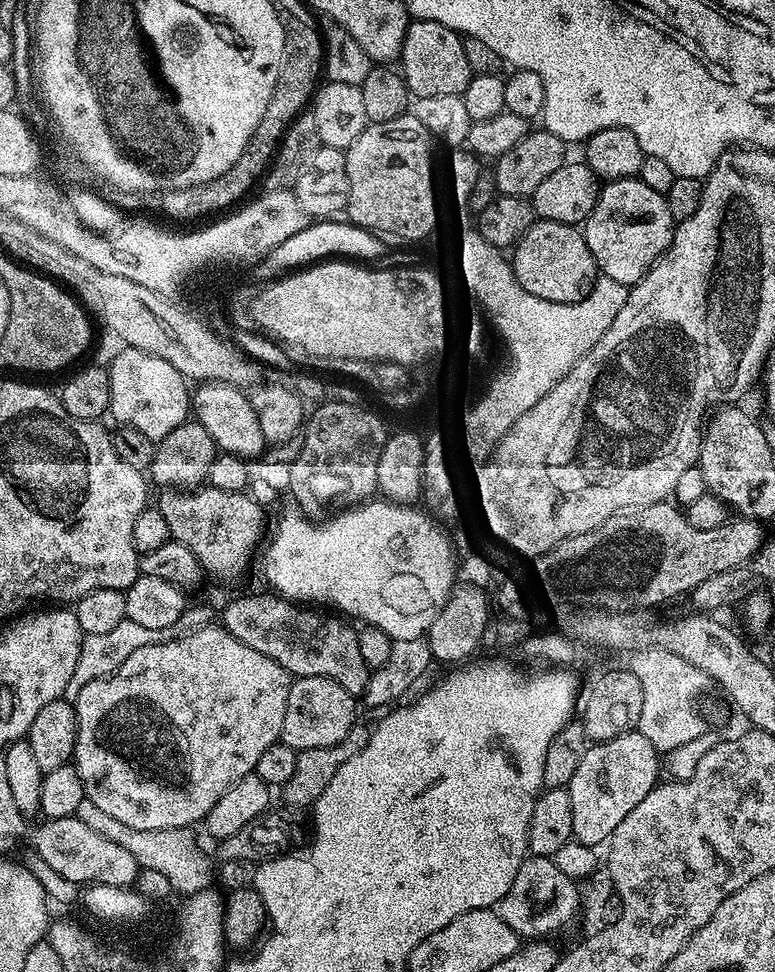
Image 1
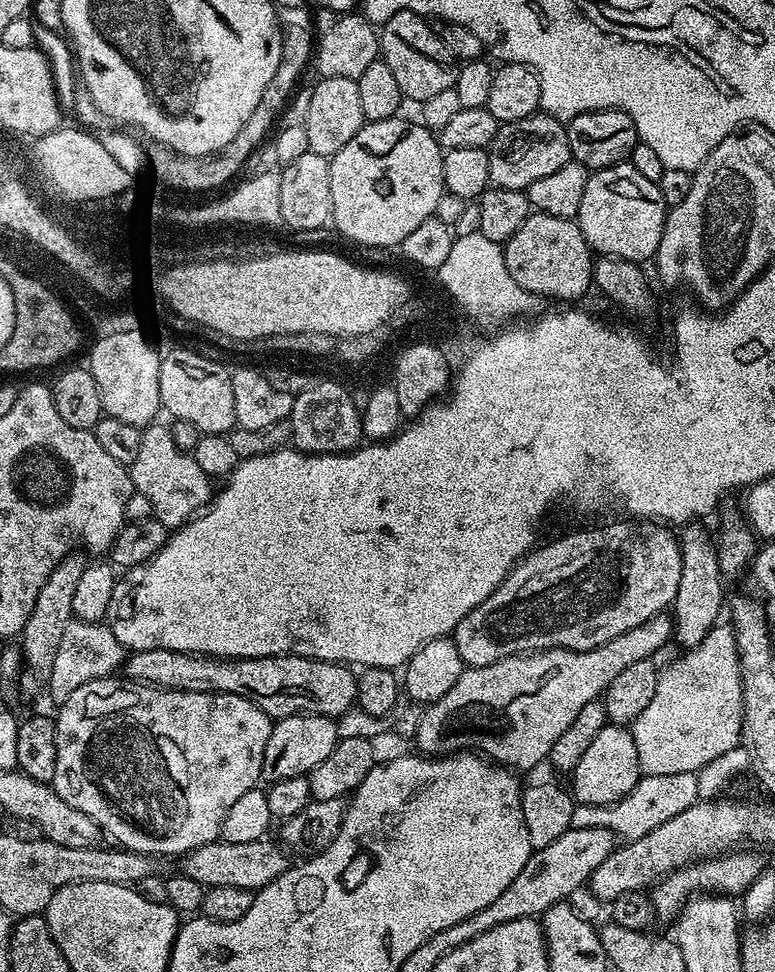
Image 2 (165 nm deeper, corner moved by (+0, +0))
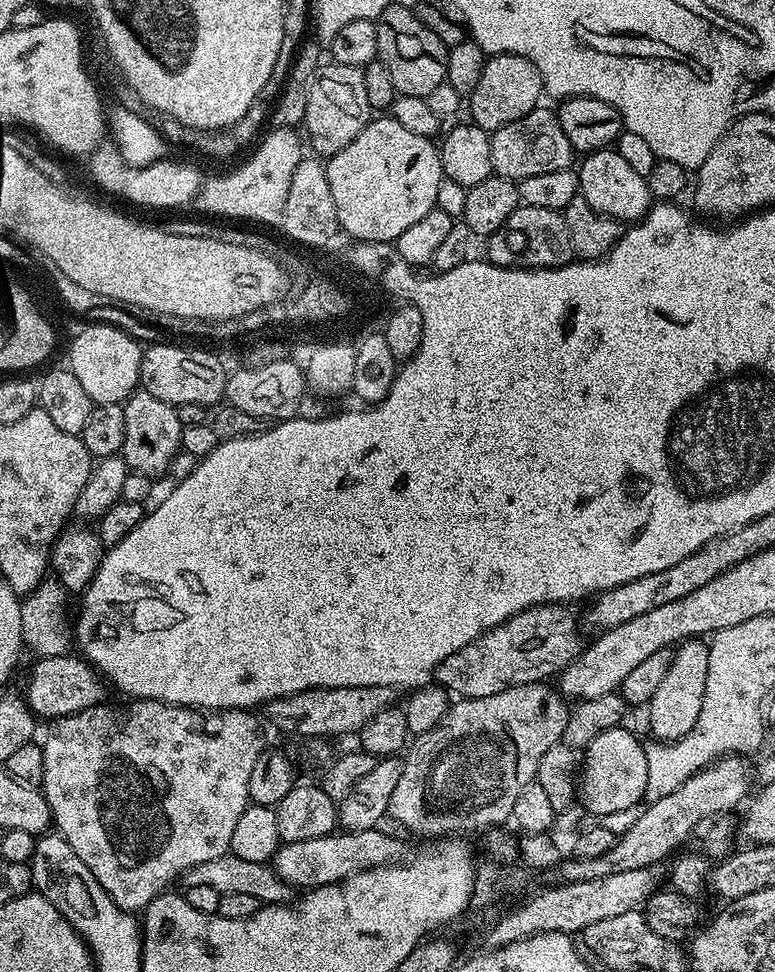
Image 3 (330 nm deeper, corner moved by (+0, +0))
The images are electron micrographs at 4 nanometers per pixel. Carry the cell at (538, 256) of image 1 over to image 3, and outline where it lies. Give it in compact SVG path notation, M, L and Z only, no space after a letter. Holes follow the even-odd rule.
M529 204L516 208L504 225L493 236L487 237L486 244L488 263L503 268L557 268L574 260L572 239L563 215Z

